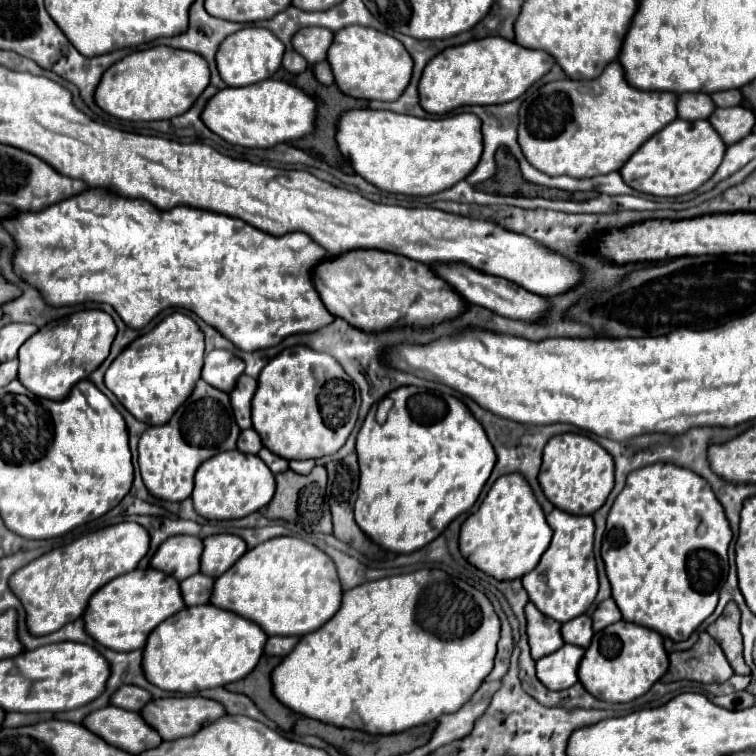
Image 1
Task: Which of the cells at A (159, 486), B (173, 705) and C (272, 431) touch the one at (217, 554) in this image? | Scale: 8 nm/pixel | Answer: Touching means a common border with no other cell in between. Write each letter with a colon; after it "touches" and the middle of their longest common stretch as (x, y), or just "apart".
A: apart
B: apart
C: apart

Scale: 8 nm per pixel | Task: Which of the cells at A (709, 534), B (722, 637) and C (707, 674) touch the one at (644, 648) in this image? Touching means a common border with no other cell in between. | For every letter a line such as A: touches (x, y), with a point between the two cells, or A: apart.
A: touches (645, 627)
B: apart
C: touches (668, 666)

